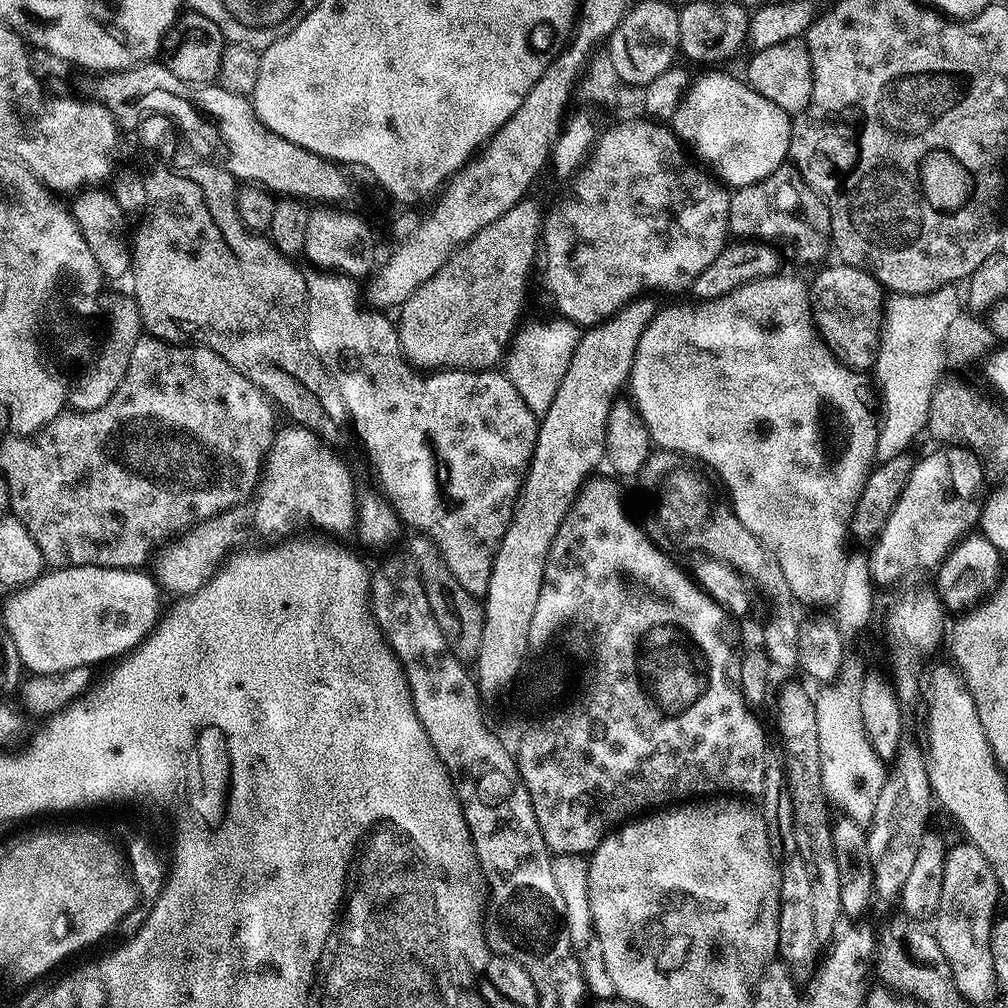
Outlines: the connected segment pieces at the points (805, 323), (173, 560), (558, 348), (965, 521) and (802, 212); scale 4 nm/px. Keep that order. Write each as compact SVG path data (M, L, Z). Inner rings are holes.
M784 275L764 276L761 280L752 280L722 298L697 304L687 302L688 304L672 304L669 308L661 307L642 332L642 338L638 338L638 350L634 354L634 366L632 375L628 377L627 387L632 388L631 403L657 449L674 452L693 461L701 460L720 475L720 480L728 491L726 500L733 514L778 562L782 578L786 578L791 599L801 600L804 604L831 605L835 601L836 591L840 588L840 569L846 561L844 539L847 541L850 536L848 524L852 520L854 506L862 494L864 484L868 481L868 473L872 471L877 459L878 416L874 408L872 412L871 406L868 405L868 380L864 377L867 375L855 368L847 368L825 346L824 339L816 331L816 325L812 322L809 285L805 281L803 284L792 276Z
M236 510L221 512L219 516L197 523L169 543L173 544L161 554L160 561L156 564L156 572L154 571L154 579L165 593L177 592L175 595L183 598L192 595L211 580L212 575L229 555L228 547L244 536L243 530L240 529L244 520L238 513Z
M532 320L517 331L506 353L506 375L509 382L522 394L522 402L530 406L530 410L538 418L550 410L550 402L554 402L554 394L558 394L558 386L570 366L570 358L580 341L582 332L571 320Z
M940 446L936 450L913 463L906 488L880 527L872 552L867 553L873 585L896 584L911 572L939 569L948 551L977 527L980 508L972 508L972 503L984 480L981 457L963 446Z
M782 166L774 170L766 178L754 182L750 186L742 186L735 189L729 195L730 210L728 211L728 231L733 237L739 238L744 242L777 242L776 240L793 240L794 243L800 244L800 252L808 260L820 260L827 252L830 252L829 245L816 244L816 240L827 241L832 235L830 226L830 210L825 204L825 200L808 185L796 168L792 166ZM796 216L808 228L792 229L792 223L795 222Z

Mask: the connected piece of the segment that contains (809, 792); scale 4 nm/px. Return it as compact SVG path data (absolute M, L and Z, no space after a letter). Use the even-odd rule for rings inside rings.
M784 688L776 696L776 732L780 735L780 751L779 755L782 757L783 767L785 772L785 784L788 787L790 794L790 802L793 803L793 832L794 839L797 843L798 853L802 856L802 861L806 864L807 877L810 880L811 889L811 906L814 909L814 934L816 935L815 943L817 945L824 944L827 945L829 941L835 937L838 931L838 925L842 920L842 913L844 907L842 906L842 890L844 889L846 880L845 877L840 877L840 864L841 861L838 859L838 853L832 846L832 832L830 829L830 819L828 820L828 812L830 813L829 807L826 805L824 799L824 787L820 784L822 782L822 770L820 769L820 755L818 754L818 730L816 729L816 705L814 703L813 697L811 695L807 696L804 692L799 692L796 688Z

